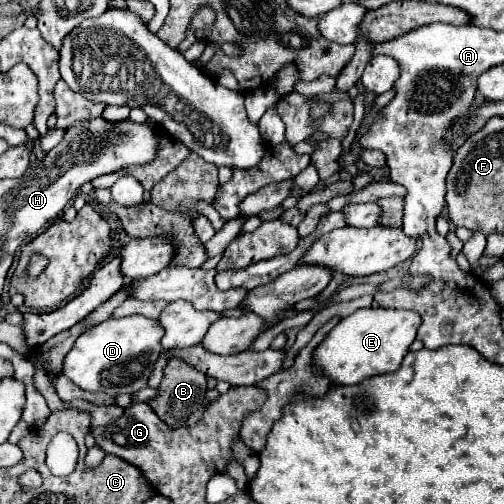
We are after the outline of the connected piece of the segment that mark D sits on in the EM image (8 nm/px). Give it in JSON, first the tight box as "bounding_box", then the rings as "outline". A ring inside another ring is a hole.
{"bounding_box":[63,316,161,396],"outline":[[[139,316],[109,318],[97,328],[77,338],[63,360],[63,376],[85,392],[103,392],[109,396],[133,394],[147,386],[147,378],[161,354],[161,326],[157,320]]]}

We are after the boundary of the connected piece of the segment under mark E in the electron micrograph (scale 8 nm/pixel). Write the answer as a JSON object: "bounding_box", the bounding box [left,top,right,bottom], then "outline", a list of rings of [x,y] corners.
{"bounding_box":[313,308,421,386],"outline":[[[363,308],[345,316],[315,348],[313,366],[329,378],[331,386],[351,386],[369,376],[395,372],[417,336],[421,320],[411,310]]]}

